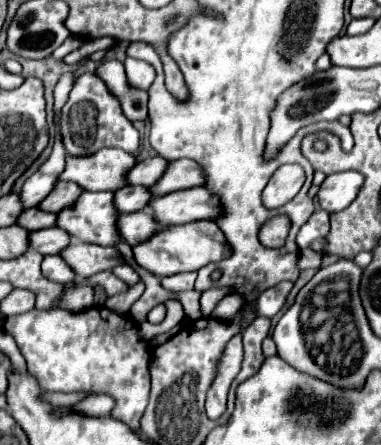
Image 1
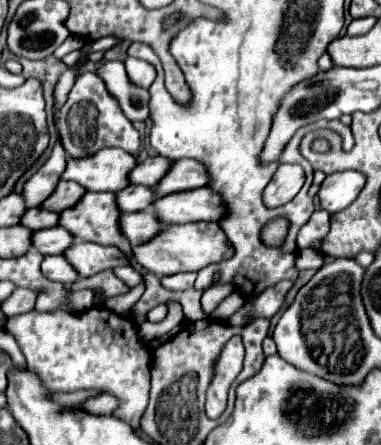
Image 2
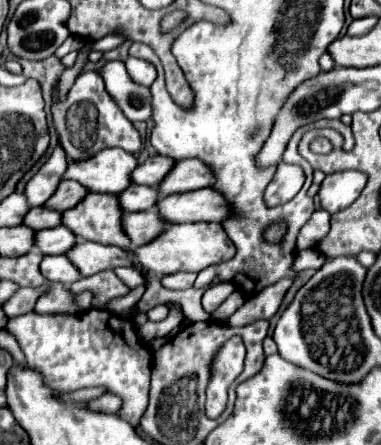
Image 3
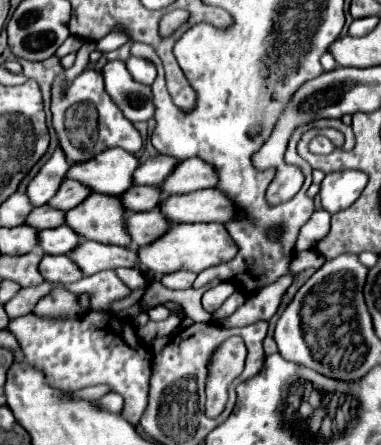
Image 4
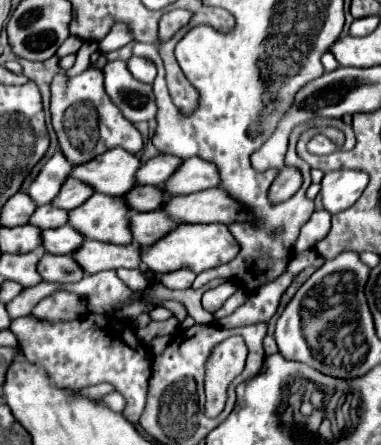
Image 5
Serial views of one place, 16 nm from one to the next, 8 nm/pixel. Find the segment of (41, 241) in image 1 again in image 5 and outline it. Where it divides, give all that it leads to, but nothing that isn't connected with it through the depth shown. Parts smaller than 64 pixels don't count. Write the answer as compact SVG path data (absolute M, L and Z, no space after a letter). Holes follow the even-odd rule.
M64 226L64 228L54 228L54 230L42 230L40 232L42 244L40 248L44 252L52 252L52 254L68 254L74 252L80 244L82 244L82 236L72 228L72 226Z

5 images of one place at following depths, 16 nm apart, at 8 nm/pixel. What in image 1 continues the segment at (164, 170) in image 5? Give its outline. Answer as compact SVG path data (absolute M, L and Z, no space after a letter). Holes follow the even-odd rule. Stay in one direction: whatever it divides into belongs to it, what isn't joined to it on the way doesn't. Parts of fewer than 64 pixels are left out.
M162 156L146 158L142 162L136 162L134 168L128 170L126 184L138 184L138 186L152 186L164 172L166 160Z

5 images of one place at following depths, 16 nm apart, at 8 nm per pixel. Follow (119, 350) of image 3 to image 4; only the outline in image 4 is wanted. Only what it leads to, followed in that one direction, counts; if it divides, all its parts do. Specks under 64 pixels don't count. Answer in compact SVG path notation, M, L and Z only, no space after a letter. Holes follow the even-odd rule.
M34 312L12 318L8 330L16 336L26 362L44 372L48 384L60 392L74 392L88 386L106 384L124 398L122 418L132 426L138 424L148 404L152 352L138 340L130 320L108 316L108 312L86 312L76 318L50 318ZM110 318L110 324L108 324ZM126 330L126 336L124 336Z

